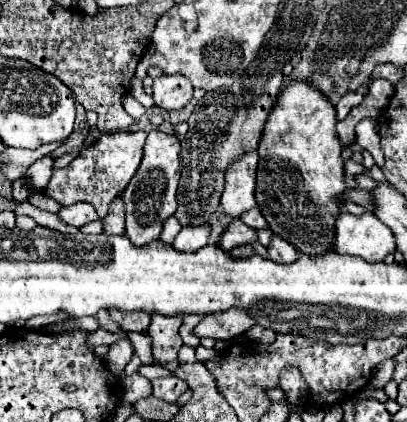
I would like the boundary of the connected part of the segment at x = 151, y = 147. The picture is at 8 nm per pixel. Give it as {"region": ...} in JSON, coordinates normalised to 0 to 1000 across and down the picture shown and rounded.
{"region":[[[376,308],[361,318],[356,360],[346,393],[322,422],[317,441],[302,455],[307,498],[312,498],[312,559],[332,583],[361,578],[396,559],[396,526],[415,517],[435,493],[435,427],[440,427],[440,332],[425,318]]]}

